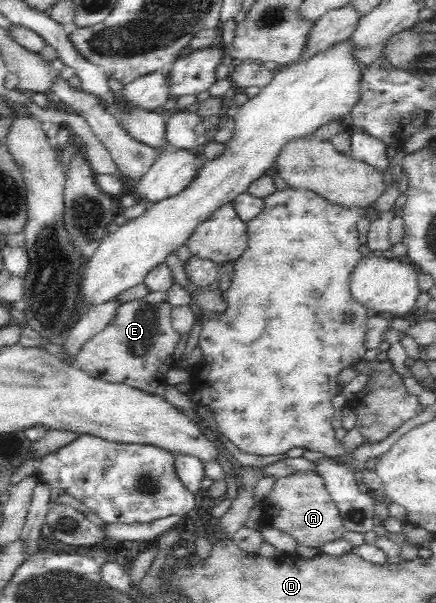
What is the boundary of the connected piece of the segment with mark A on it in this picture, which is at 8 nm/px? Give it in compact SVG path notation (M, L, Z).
M317 472L294 473L277 478L272 492L260 502L263 520L282 532L291 534L299 544L321 547L326 542L342 539L347 530L342 525L342 517L330 498L324 479Z

